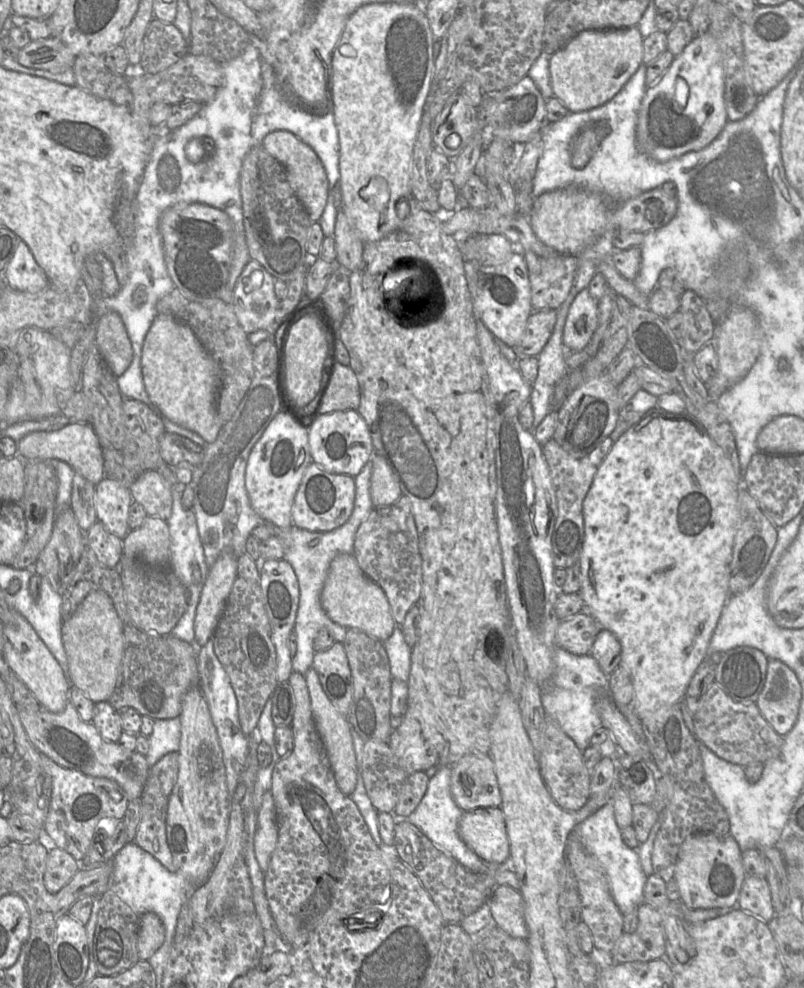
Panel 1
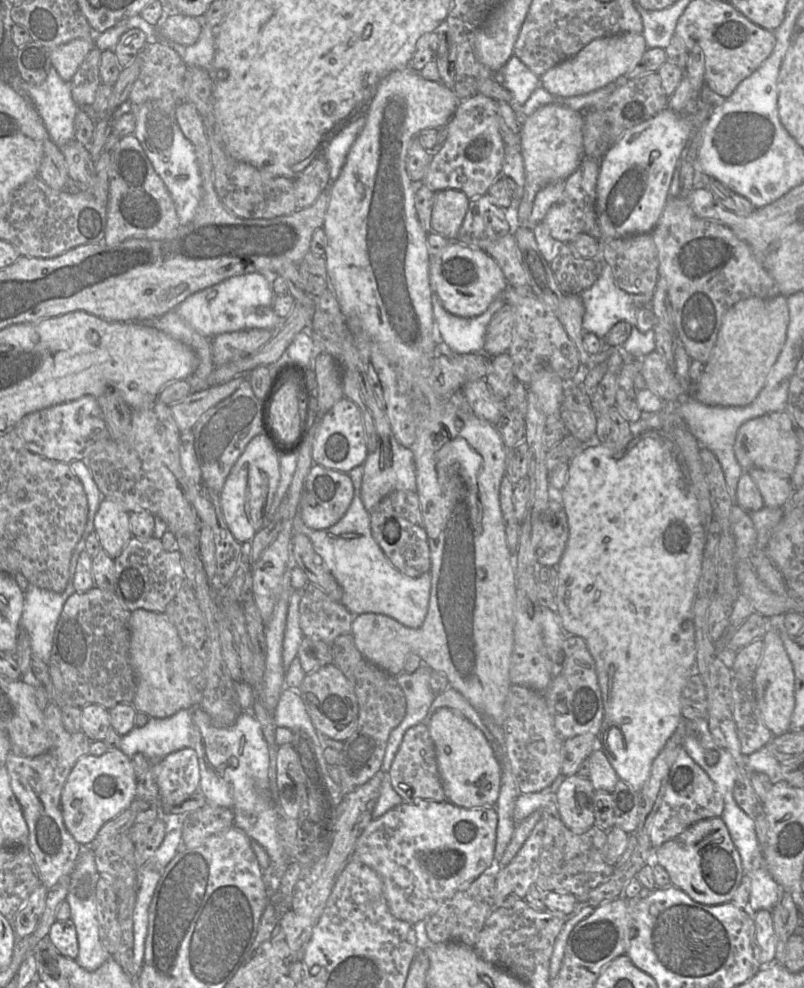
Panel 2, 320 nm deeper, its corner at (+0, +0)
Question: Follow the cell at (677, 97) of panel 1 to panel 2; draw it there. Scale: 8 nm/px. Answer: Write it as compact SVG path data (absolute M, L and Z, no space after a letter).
M666 108L652 119L627 130L607 151L601 160L596 186L596 215L603 240L651 233L669 198L674 171L682 159L692 130L693 115L678 114Z

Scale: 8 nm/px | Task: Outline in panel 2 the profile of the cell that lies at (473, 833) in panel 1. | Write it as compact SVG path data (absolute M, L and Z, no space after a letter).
M449 801L403 802L370 822L357 840L353 859L362 862L378 874L390 913L399 920L415 925L417 922L426 921L446 900L485 871L495 868L497 825L498 814L495 807L465 809Z

